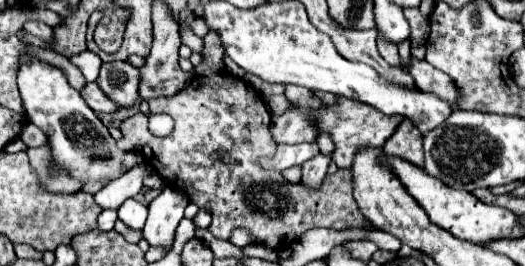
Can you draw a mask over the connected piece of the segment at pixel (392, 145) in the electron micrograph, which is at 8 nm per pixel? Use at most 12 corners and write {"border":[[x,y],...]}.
{"border":[[402,120],[384,154],[422,168],[422,134]]}

